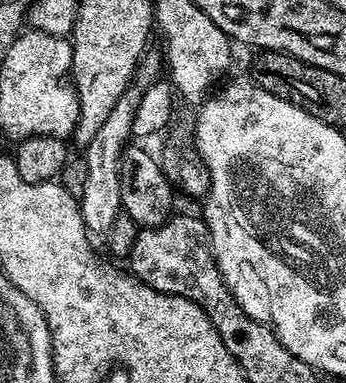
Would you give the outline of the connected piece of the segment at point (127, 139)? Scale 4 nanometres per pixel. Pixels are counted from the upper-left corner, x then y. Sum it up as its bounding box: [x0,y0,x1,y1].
[80,89,139,249]

